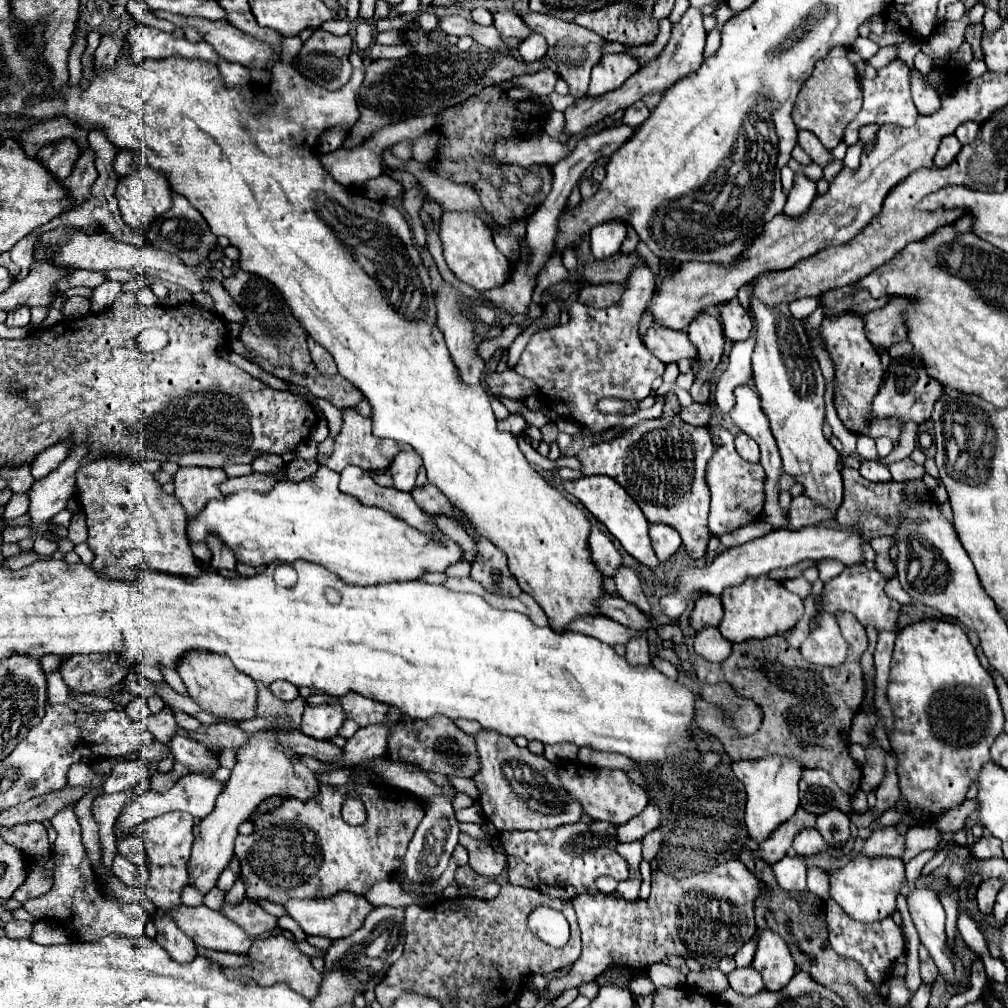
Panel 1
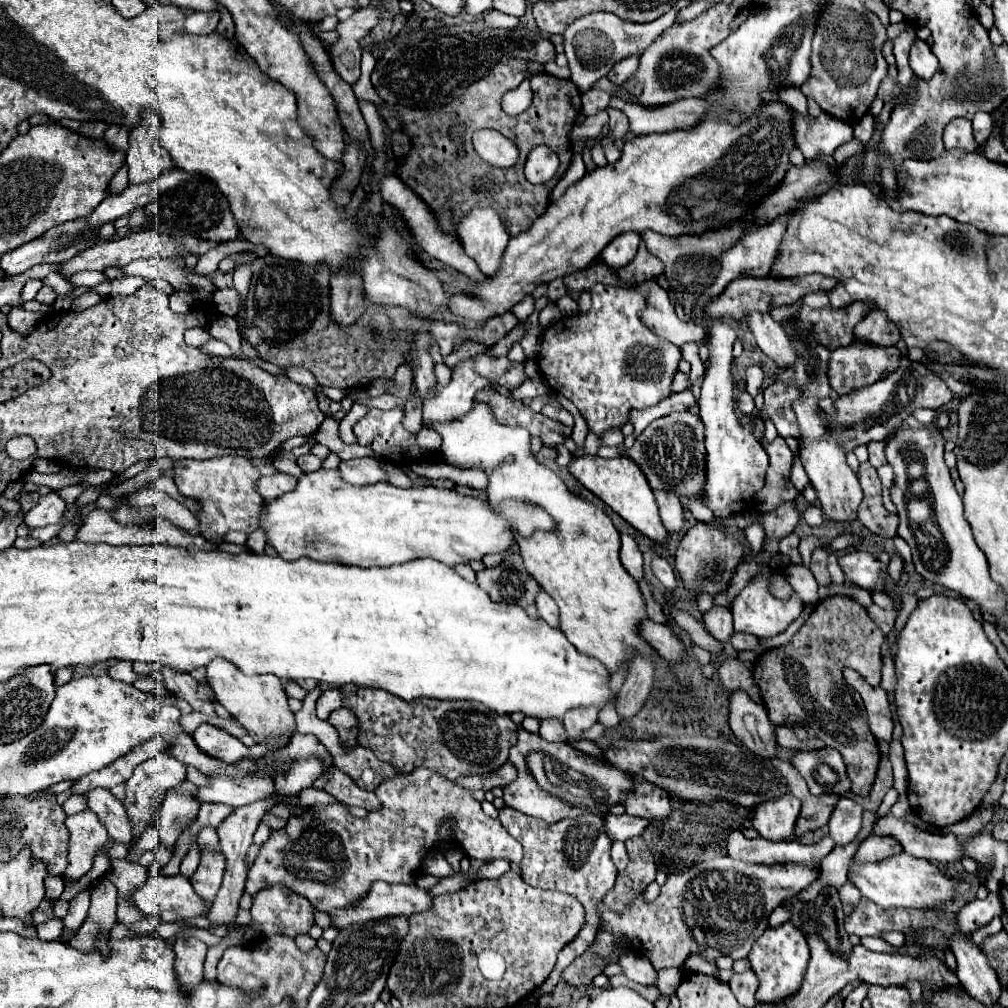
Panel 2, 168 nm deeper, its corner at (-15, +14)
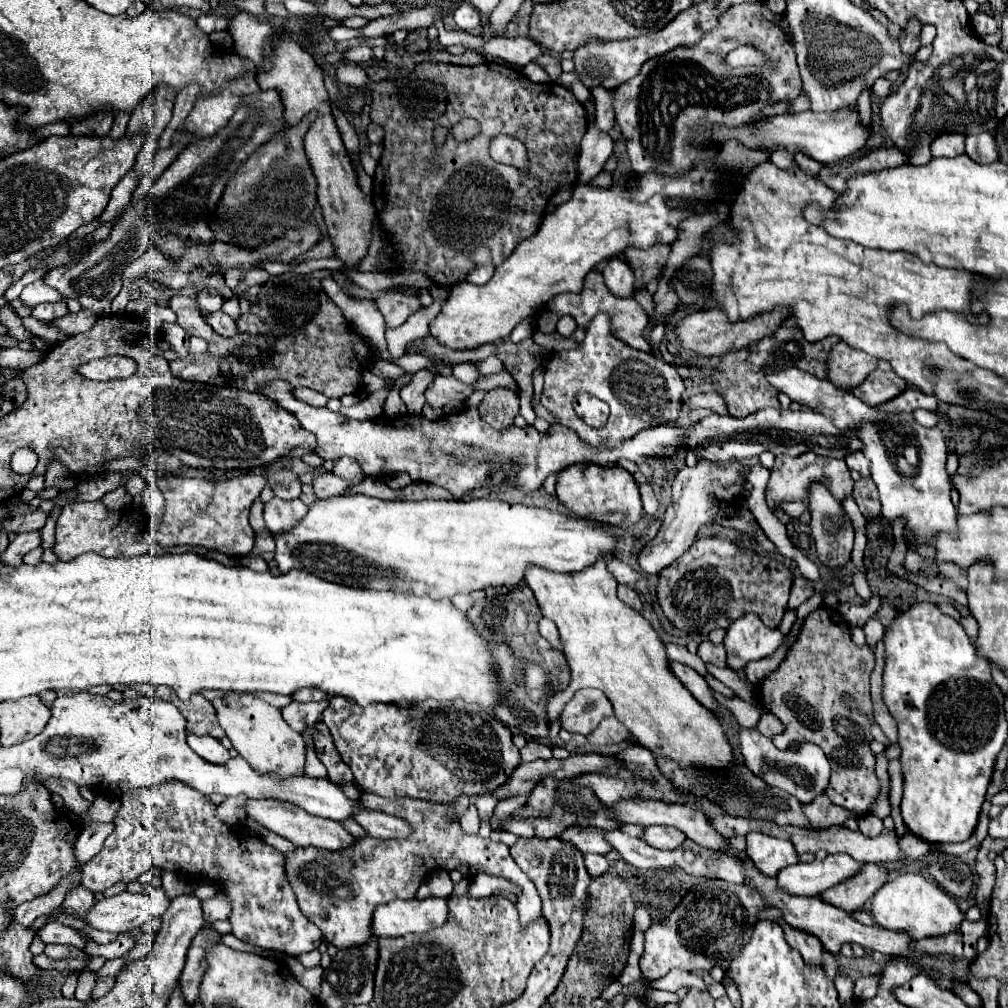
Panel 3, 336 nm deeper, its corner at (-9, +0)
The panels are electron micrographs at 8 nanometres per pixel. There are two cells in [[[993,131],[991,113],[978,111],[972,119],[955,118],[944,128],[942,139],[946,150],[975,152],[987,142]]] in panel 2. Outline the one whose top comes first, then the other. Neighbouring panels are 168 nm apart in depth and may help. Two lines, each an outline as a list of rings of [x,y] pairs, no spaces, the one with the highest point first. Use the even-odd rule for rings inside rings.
[[[978,111],[972,118],[973,137],[979,147],[987,142],[993,131],[993,121],[991,113]]]
[[[968,118],[951,120],[944,128],[942,139],[946,150],[963,149],[970,153],[980,148],[973,137],[972,119]]]

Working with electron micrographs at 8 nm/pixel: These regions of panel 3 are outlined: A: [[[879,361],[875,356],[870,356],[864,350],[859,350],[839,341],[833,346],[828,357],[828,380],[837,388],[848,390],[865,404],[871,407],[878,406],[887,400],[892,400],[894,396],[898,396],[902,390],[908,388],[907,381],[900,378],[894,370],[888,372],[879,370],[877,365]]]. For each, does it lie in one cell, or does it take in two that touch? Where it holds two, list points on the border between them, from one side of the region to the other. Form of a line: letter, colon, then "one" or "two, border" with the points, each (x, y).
A: two, border (877, 369), (874, 369), (860, 383), (847, 389)

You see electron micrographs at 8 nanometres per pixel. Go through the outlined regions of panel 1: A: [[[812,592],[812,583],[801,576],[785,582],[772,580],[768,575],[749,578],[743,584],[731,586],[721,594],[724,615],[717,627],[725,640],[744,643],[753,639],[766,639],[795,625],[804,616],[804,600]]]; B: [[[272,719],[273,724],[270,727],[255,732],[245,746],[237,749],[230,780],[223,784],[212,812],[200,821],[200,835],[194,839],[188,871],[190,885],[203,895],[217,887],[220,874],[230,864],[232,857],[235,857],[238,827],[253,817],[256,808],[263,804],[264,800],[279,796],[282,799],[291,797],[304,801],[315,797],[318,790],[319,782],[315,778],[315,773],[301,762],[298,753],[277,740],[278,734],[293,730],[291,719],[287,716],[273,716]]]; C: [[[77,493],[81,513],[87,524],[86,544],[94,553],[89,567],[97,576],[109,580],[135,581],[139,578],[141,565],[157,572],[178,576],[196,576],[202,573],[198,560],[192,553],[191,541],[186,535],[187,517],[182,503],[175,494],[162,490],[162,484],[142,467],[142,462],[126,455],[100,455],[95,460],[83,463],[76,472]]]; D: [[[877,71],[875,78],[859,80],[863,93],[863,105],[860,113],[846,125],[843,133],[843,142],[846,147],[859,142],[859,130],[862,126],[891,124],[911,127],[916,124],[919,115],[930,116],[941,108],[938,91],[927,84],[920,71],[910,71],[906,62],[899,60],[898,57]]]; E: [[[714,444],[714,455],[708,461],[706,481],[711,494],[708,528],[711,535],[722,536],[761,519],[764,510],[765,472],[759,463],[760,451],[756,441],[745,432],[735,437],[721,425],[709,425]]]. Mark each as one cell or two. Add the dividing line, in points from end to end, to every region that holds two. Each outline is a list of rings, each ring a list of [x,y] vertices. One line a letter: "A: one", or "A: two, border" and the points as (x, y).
A: two, border (783, 582), (783, 585), (789, 591), (795, 593), (803, 601)
B: one
C: one
D: two, border (911, 71), (909, 79), (910, 92), (912, 101), (919, 114)
E: two, border (735, 437), (734, 446), (737, 453), (745, 461), (758, 463)

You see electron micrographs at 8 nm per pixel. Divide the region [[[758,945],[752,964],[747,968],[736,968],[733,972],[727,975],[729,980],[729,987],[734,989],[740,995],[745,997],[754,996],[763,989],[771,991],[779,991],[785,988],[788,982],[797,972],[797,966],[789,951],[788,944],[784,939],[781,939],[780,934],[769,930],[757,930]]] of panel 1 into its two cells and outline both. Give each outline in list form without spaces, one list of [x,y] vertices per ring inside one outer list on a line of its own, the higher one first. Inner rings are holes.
[[[758,929],[757,935],[758,945],[751,965],[764,978],[765,990],[782,990],[798,970],[788,944],[777,932]]]
[[[752,965],[747,968],[736,968],[727,975],[727,978],[729,987],[745,997],[754,996],[765,989],[764,978]]]

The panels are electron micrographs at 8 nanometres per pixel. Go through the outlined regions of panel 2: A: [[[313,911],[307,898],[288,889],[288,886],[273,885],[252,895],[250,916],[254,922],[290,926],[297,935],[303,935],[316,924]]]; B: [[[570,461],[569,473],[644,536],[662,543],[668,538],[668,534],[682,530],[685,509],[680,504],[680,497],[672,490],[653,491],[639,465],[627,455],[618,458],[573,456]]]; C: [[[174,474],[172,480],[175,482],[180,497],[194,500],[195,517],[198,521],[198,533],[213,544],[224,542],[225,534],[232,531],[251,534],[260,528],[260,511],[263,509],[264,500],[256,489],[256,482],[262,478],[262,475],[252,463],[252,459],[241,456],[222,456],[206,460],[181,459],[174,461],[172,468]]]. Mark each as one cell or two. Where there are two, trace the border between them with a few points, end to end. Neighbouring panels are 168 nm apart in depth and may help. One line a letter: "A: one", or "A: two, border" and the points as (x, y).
A: one
B: two, border (654, 491), (653, 494), (660, 522), (668, 533)
C: one

